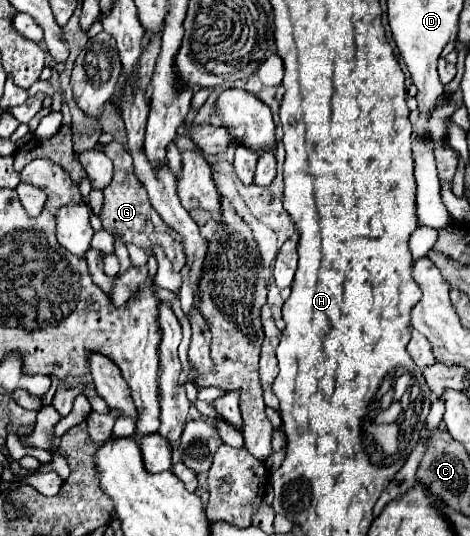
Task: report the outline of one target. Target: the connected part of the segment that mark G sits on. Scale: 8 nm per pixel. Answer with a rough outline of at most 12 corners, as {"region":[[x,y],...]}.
{"region":[[117,140],[97,144],[115,164],[105,188],[103,228],[125,244],[163,246],[173,270],[185,266],[181,236],[153,210]]}

